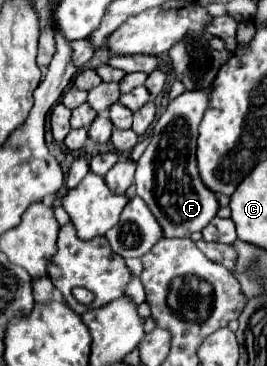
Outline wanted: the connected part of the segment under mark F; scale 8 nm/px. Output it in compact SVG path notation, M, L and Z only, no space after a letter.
M212 86L204 90L186 90L170 100L164 114L152 128L152 140L136 166L136 194L148 204L158 220L164 238L186 238L200 232L218 212L218 198L200 184L196 168L198 124L208 108Z

